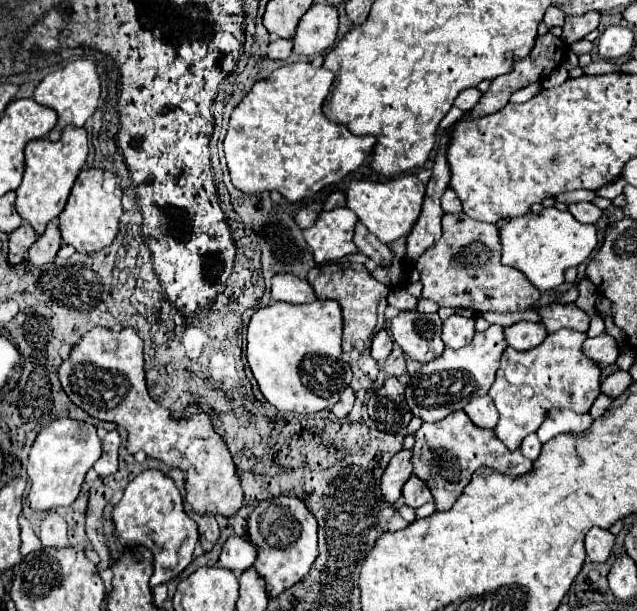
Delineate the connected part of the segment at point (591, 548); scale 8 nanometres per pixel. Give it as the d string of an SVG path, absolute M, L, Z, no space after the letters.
M593 527L587 535L585 535L585 553L589 557L589 561L593 563L603 563L611 549L613 549L613 543L615 543L615 535L611 535L609 531L605 529L599 529L599 527Z

